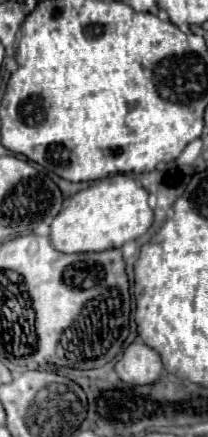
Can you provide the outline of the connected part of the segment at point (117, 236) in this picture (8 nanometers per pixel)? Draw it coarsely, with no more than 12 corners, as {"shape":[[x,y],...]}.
{"shape":[[127,174],[95,182],[51,222],[55,250],[121,248],[153,224]]}

